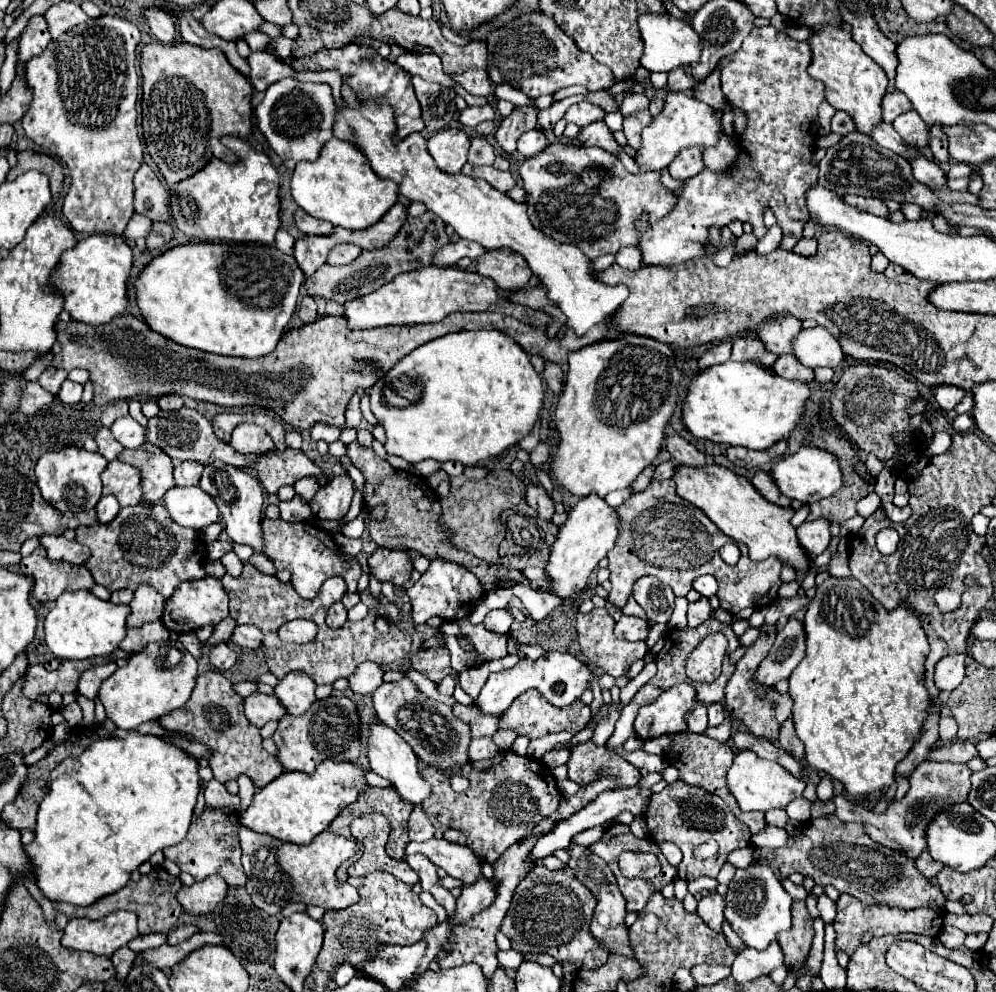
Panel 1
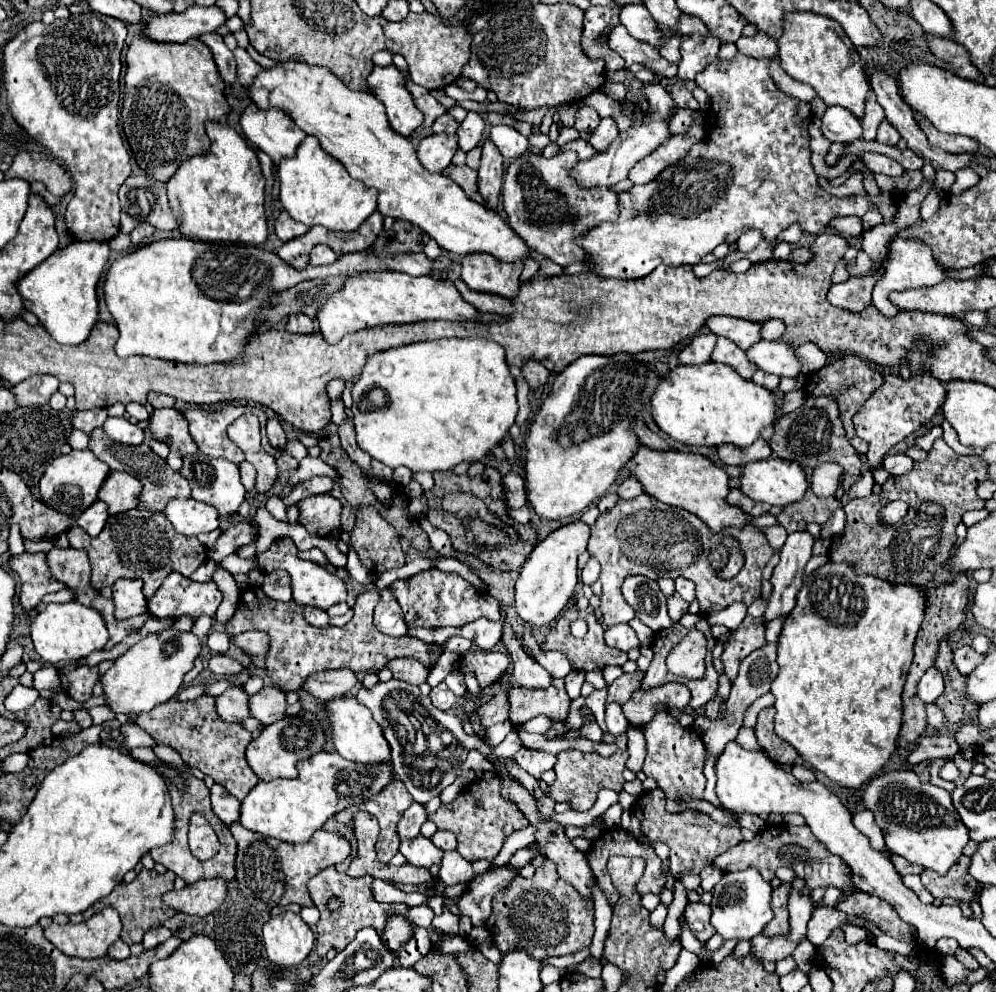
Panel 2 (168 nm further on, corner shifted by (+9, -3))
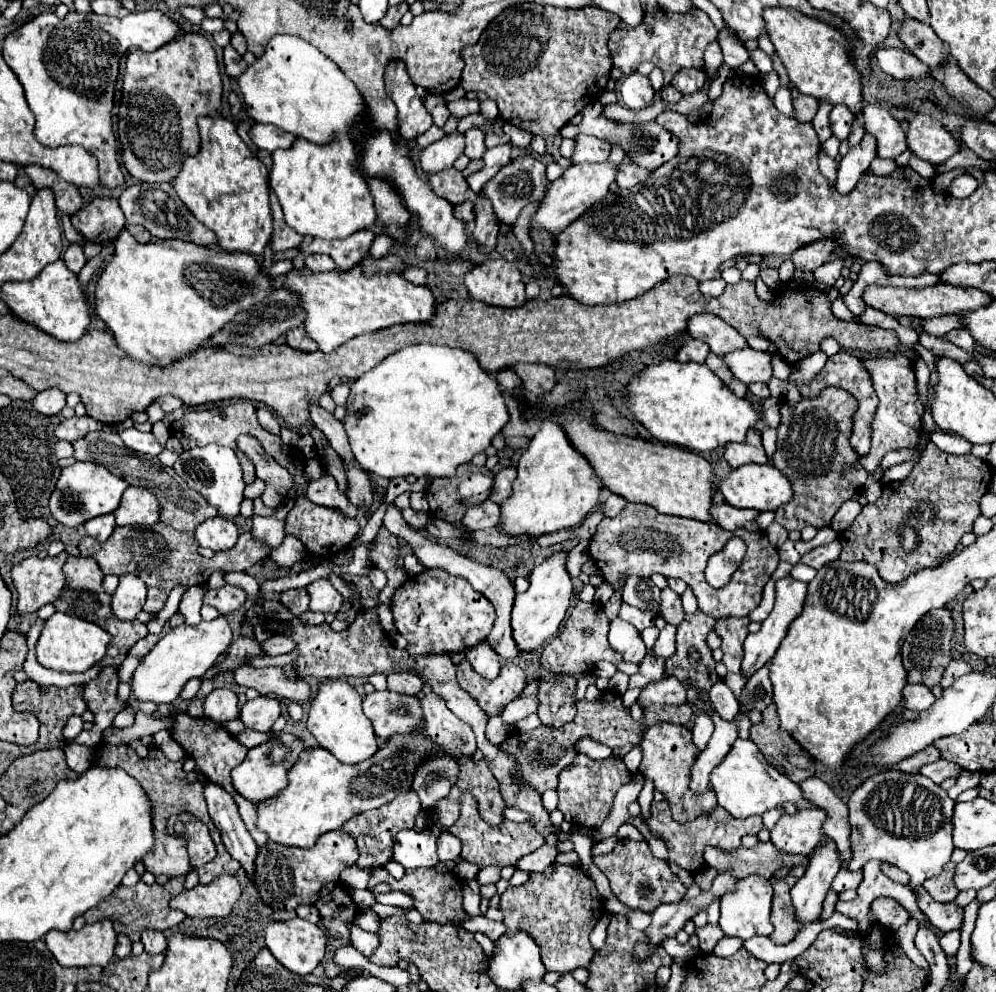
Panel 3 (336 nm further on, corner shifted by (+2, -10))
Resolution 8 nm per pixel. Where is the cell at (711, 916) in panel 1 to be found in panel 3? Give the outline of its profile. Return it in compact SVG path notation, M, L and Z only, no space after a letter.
M705 925L705 927L697 927L695 929L697 937L699 937L699 947L703 953L713 953L715 945L719 939L723 939L723 931L719 925Z

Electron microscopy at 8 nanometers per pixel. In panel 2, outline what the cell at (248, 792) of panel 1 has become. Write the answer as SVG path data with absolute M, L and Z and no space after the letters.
M240 822L232 824L230 832L238 842L236 880L244 898L256 910L272 910L276 904L286 906L292 902L300 906L312 906L306 882L312 876L316 876L320 870L346 860L350 854L350 842L344 836L326 830L314 832L314 836L304 844L288 844L276 838L254 834L252 830L246 830Z

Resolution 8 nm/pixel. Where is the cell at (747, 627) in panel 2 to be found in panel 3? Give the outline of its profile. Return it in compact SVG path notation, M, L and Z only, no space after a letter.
M739 617L739 619L719 619L715 623L715 633L723 639L721 649L723 653L723 663L731 673L741 673L741 659L743 659L743 641L749 635L749 619Z

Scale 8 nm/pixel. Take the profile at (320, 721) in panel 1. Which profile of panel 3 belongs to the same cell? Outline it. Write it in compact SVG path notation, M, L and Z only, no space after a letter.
M279 733L279 735L271 737L267 743L249 749L245 761L231 771L235 791L253 803L259 803L263 799L277 795L281 789L287 787L289 767L293 767L293 763L297 763L303 749L305 749L303 741L299 737L293 737L291 733Z

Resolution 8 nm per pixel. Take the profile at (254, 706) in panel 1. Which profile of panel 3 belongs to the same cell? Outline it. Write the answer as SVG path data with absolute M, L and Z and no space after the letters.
M215 689L205 699L205 717L215 723L239 719L239 699L229 689Z

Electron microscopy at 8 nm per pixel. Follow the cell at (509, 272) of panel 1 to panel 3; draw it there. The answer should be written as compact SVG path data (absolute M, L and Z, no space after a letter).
M503 259L475 265L465 275L471 299L497 307L521 307L527 301L521 271Z

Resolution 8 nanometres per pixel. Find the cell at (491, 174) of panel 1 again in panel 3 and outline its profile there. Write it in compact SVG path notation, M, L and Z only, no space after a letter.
M445 169L437 175L429 177L429 183L437 195L445 197L451 203L463 203L469 193L469 183L465 183L465 175L457 169Z

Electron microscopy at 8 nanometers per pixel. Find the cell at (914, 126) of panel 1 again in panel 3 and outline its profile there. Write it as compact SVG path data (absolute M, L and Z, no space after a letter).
M865 105L865 131L875 135L877 139L877 155L895 159L907 149L907 139L901 123L891 117L889 111L883 111L875 105Z

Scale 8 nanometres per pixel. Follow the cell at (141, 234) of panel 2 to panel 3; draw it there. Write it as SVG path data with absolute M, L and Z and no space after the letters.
M125 225L125 227L127 227L127 231L129 231L139 243L147 243L147 241L153 239L151 233L149 233L145 227L139 227L139 225Z

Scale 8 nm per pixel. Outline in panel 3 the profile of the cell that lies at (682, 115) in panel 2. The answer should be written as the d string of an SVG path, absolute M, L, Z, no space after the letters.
M599 101L595 103L589 103L585 109L583 109L583 121L579 125L573 125L573 123L567 123L563 127L563 137L575 137L575 135L595 135L599 139L605 139L609 143L619 143L623 147L623 151L631 157L633 163L639 163L641 167L645 169L657 169L661 167L665 161L673 159L677 155L677 147L679 147L679 137L661 129L661 125L657 123L623 123L623 125L615 125L611 119L605 119L601 115L603 111L603 105Z

